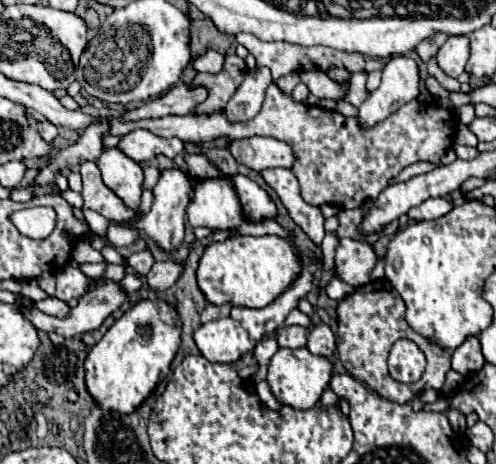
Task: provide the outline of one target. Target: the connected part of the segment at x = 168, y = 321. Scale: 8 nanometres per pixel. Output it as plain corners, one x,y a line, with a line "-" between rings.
140,300
118,318
102,340
88,352
86,390
102,410
132,414
168,374
180,346
180,320
174,306
164,300

